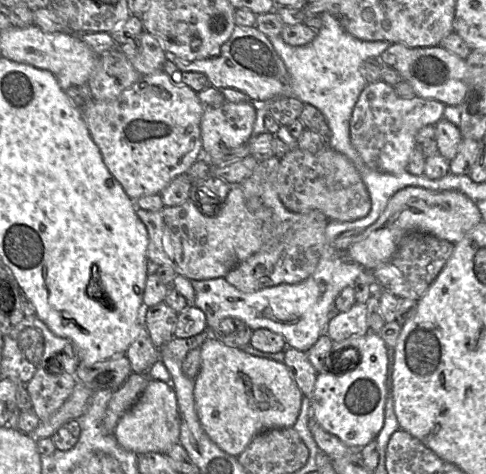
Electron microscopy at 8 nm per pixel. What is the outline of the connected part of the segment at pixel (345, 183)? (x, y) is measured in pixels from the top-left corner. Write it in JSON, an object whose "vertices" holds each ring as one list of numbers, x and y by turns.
{"vertices":[[328,146,316,153,292,147,282,158,276,188,284,206,293,212,320,210,330,221,353,221,365,217,371,200,360,173,342,153]]}

